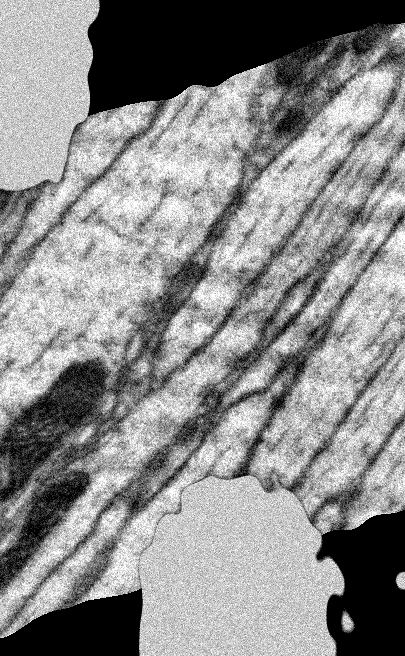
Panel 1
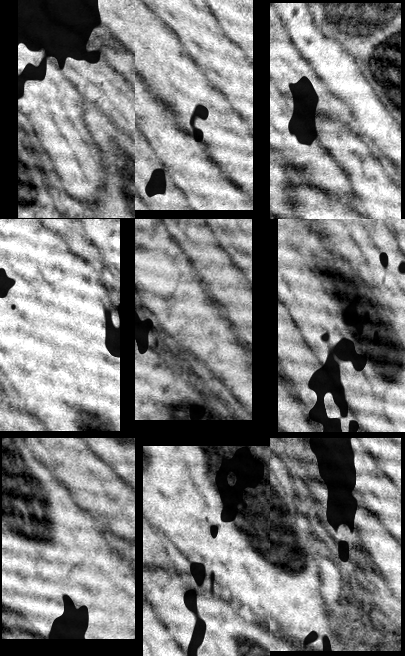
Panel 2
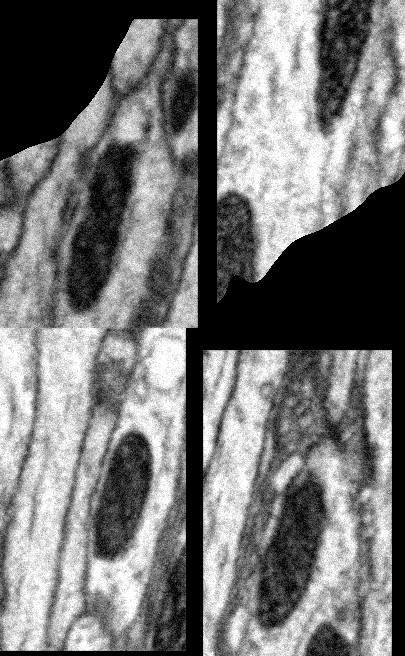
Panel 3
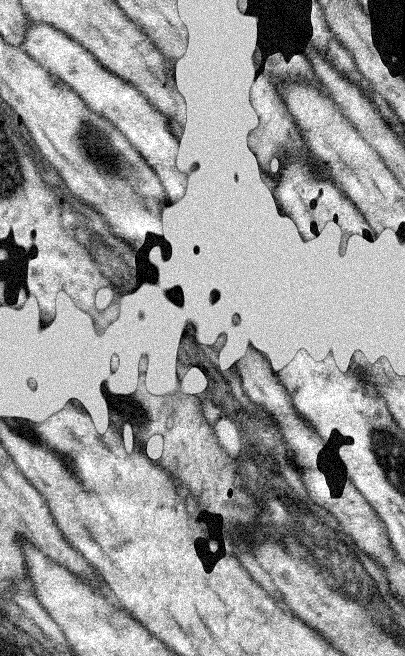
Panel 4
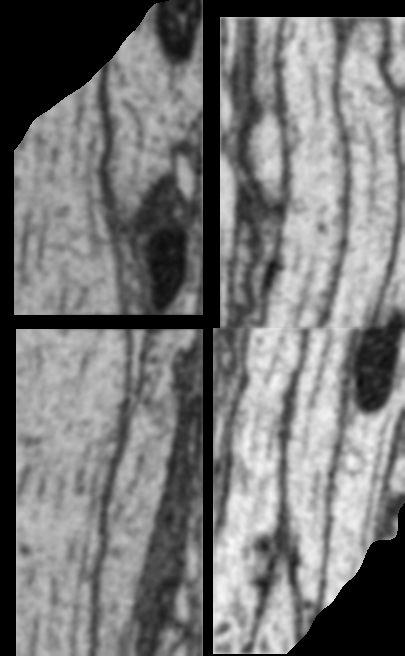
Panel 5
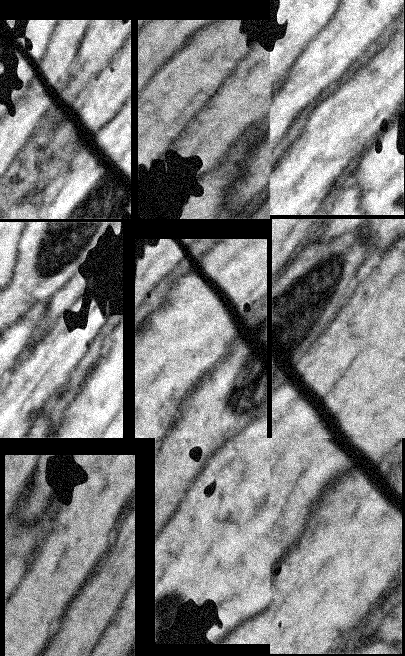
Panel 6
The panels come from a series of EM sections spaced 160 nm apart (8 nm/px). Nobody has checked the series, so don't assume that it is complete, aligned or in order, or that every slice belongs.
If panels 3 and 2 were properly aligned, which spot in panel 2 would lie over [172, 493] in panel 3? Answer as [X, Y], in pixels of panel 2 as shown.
[93, 205]

